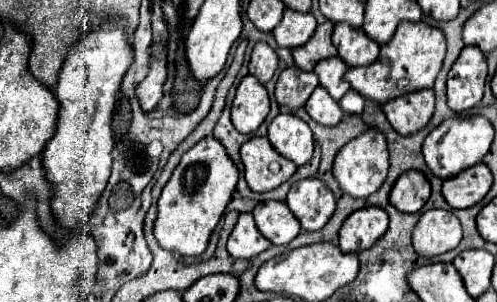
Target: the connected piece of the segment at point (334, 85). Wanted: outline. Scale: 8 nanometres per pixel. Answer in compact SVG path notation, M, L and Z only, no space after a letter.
M339 56L325 58L323 62L319 62L319 64L315 66L315 72L317 72L317 76L319 76L321 86L327 88L329 94L331 94L335 100L343 98L343 94L351 88L351 86L343 80L347 68L349 68L349 66L347 66Z

